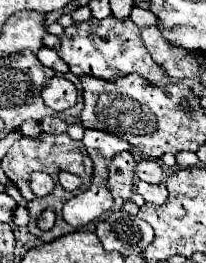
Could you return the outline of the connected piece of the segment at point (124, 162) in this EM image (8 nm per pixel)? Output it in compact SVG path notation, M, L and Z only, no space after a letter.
M121 152L117 158L113 158L111 170L109 170L109 190L113 194L113 212L121 210L121 206L131 198L133 194L133 180L135 180L135 158L131 152Z

